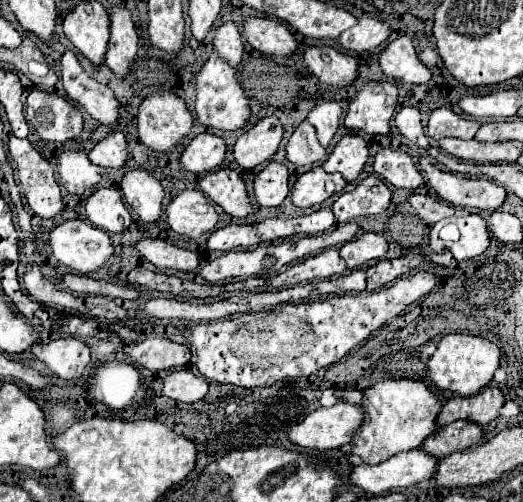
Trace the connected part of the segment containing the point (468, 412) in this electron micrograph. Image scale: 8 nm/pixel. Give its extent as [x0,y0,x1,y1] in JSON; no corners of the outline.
[437,387,505,425]

